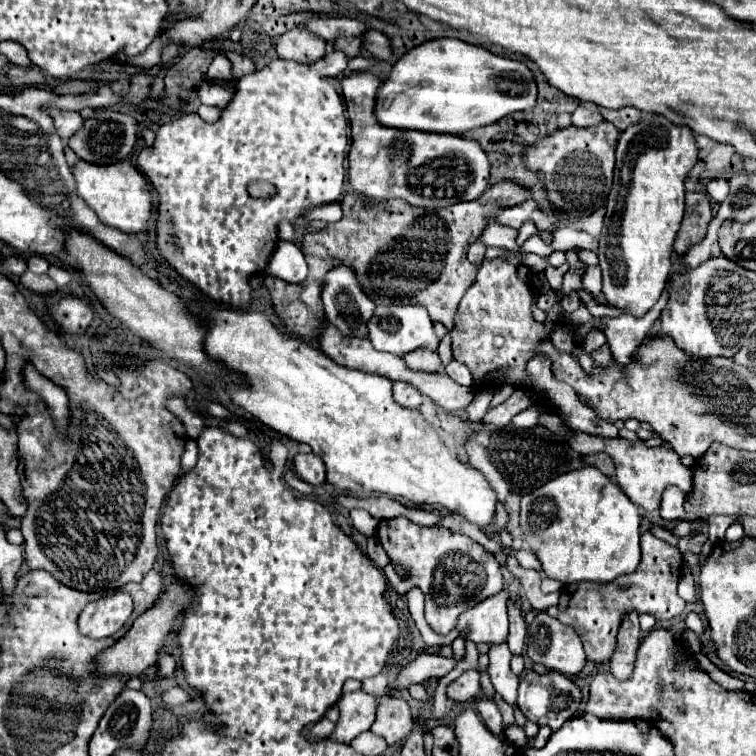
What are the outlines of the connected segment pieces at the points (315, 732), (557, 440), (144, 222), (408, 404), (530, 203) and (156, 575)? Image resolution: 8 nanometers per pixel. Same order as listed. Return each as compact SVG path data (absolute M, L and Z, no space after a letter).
M322 718L320 722L316 722L316 724L312 726L310 734L312 734L314 738L328 738L328 736L332 734L332 730L334 730L334 724L328 722L326 718Z
M534 426L528 430L516 430L516 428L504 428L496 430L490 436L490 456L496 462L500 474L504 476L510 492L524 496L526 492L532 492L534 488L540 488L546 480L552 480L554 476L560 476L562 472L570 472L574 468L582 466L594 466L606 476L614 476L614 462L606 454L594 454L594 456L582 456L570 448L566 440L560 436L548 432L544 426Z
M76 160L76 164L72 166L72 174L76 180L78 196L96 212L102 224L128 234L144 232L148 228L148 218L152 210L150 186L144 174L130 160L120 160L106 166L86 164L86 160Z
M394 382L394 400L404 408L418 408L422 404L422 394L408 382Z
M530 198L522 204L514 204L510 208L498 208L498 212L494 214L494 222L502 224L502 226L510 226L510 228L520 228L526 220L534 218L538 212L542 212L542 208L538 206L538 202L534 198Z
M150 570L140 584L126 584L124 586L124 590L128 594L132 594L132 600L134 600L134 614L132 614L134 618L140 616L144 610L148 610L156 602L156 598L160 596L160 592L166 584L164 580L166 580L164 572Z

